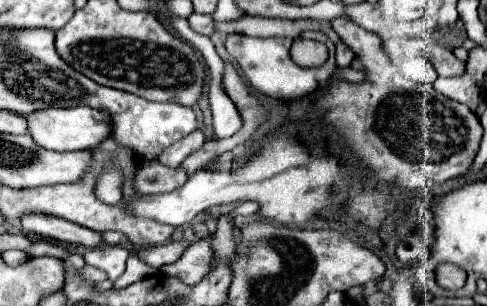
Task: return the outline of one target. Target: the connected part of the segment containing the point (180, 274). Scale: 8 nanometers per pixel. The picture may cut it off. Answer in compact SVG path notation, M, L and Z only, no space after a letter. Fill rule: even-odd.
M197 240L183 252L183 256L177 262L163 266L161 272L169 276L177 276L185 284L195 284L195 272L209 272L211 260L213 260L213 254L211 254L209 242Z

